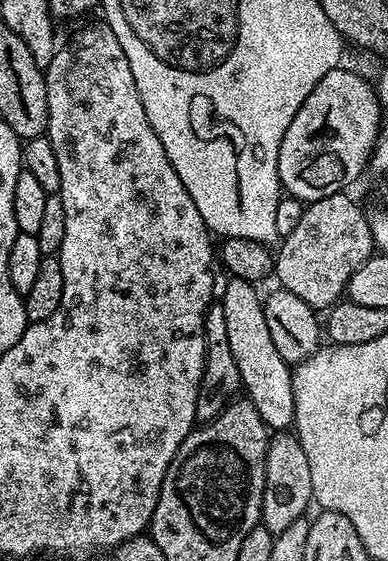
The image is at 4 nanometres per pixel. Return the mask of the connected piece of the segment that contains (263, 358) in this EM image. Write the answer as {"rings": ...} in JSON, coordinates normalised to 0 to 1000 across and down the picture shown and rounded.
{"rings":[[[595,492],[588,504],[575,506],[567,528],[567,542],[575,547],[580,563],[582,601],[590,606],[593,626],[601,627],[603,643],[613,652],[621,688],[631,697],[637,713],[655,718],[657,729],[670,740],[683,758],[701,768],[732,768],[750,763],[758,754],[758,704],[753,658],[737,647],[696,599],[691,578],[686,574],[683,551],[673,524],[665,526],[662,510],[639,499],[613,497]]]}

